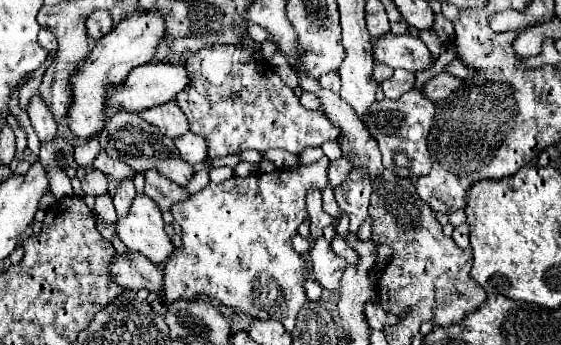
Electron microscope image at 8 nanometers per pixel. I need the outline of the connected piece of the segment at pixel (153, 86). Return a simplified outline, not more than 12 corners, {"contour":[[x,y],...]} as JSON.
{"contour":[[150,61],[106,87],[106,107],[140,113],[188,85],[180,63]]}

